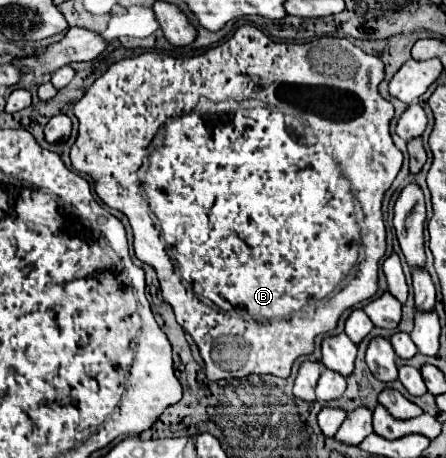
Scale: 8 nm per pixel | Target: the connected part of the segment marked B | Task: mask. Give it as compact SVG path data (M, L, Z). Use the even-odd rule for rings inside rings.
M245 24L245 26L241 26L241 28L237 28L237 30L235 30L235 34L233 34L233 36L231 36L231 38L229 38L229 40L227 40L227 42L223 42L223 44L219 44L219 46L215 46L215 48L209 48L209 50L207 50L207 52L205 52L205 54L197 54L197 55L194 55L194 56L187 56L187 58L182 58L182 57L174 57L174 56L171 56L171 55L169 55L169 54L165 54L165 53L160 53L160 52L155 52L155 51L150 51L150 50L149 50L149 51L146 51L146 52L143 52L143 53L141 53L141 54L139 54L139 56L135 56L135 58L127 58L127 60L121 60L121 62L115 62L115 64L111 64L111 66L109 66L109 68L107 68L107 72L105 72L105 74L103 74L103 76L101 76L101 78L97 78L97 80L95 80L95 82L93 82L93 84L91 84L91 88L89 88L89 90L87 90L87 92L85 92L85 96L83 96L83 98L81 98L81 100L79 100L79 102L77 102L77 104L75 104L75 106L73 106L73 114L75 114L75 116L77 116L77 120L79 120L79 136L77 136L77 140L75 140L75 144L73 144L73 146L71 146L71 166L73 166L73 168L75 168L75 170L77 170L77 172L83 172L83 174L89 174L89 176L91 176L91 178L93 178L93 182L95 182L95 192L97 192L97 196L99 196L99 198L101 198L101 200L103 200L103 202L105 202L105 204L107 204L107 206L109 206L109 208L115 208L115 210L121 210L121 212L123 212L123 214L125 214L125 216L127 216L127 218L129 218L129 224L131 224L131 228L133 228L133 236L135 236L135 256L137 256L137 258L139 258L139 260L141 260L141 262L143 262L143 264L149 264L149 266L151 266L151 268L155 268L155 272L157 272L157 278L159 278L159 284L161 284L161 296L163 296L163 300L165 300L165 302L167 302L167 304L169 304L169 306L171 306L171 308L173 308L173 312L175 312L175 320L177 320L177 322L179 322L179 324L181 324L181 328L183 328L183 330L185 330L185 332L187 332L187 334L189 334L189 336L191 336L191 338L193 338L193 342L195 342L195 344L197 344L197 348L199 348L199 352L201 352L201 356L203 356L203 362L205 362L205 376L207 376L207 380L223 380L223 378L245 378L245 376L247 376L247 374L259 374L259 376L263 376L263 374L273 374L273 376L279 376L279 378L287 378L287 376L289 376L289 374L291 374L291 368L293 368L293 364L295 364L295 360L297 360L297 358L301 358L301 356L309 356L309 354L313 354L313 350L315 350L315 336L319 336L319 334L329 334L329 332L333 332L333 330L335 330L335 328L337 328L337 322L339 322L339 318L341 318L341 314L343 314L343 312L345 312L345 310L347 310L347 308L353 308L353 306L355 306L355 304L359 304L359 302L363 302L363 300L367 300L367 298L371 298L371 296L373 296L373 294L375 294L375 292L377 292L377 262L379 262L379 260L381 260L381 258L383 258L383 254L385 254L385 251L386 251L386 228L385 228L385 224L383 224L383 214L381 214L381 202L383 202L383 196L385 196L385 192L387 192L387 190L389 190L389 186L391 186L391 182L393 182L393 180L395 180L395 176L397 176L397 174L399 174L399 170L401 170L401 164L403 164L403 154L401 154L401 150L399 150L399 148L397 148L397 146L395 146L395 144L393 144L393 140L391 140L391 134L389 134L389 122L391 122L391 118L393 118L393 106L391 106L391 102L387 102L387 100L385 100L385 98L381 98L381 94L379 94L379 92L377 92L377 86L379 86L379 82L381 82L381 80L383 80L383 78L385 78L385 70L383 70L383 62L381 62L381 60L379 60L379 58L377 58L377 56L371 56L371 54L365 54L365 52L363 52L363 50L361 50L361 48L357 48L357 46L355 46L355 44L353 44L353 42L351 42L351 40L347 40L347 38L331 38L331 36L323 36L323 38L315 38L315 42L307 42L307 44L305 44L305 43L303 43L303 44L300 44L300 43L296 43L296 42L273 42L273 40L269 40L269 38L267 38L267 36L265 36L265 34L263 34L263 32L261 32L261 30L257 30L257 28L255 28L255 26L251 26L251 24ZM228 99L234 99L234 100L236 100L236 101L238 101L238 102L237 102L237 104L235 104L235 106L229 106L229 108L231 108L231 110L229 110L229 112L227 112L227 110L225 110L225 112L223 112L223 110L221 110L221 106L215 106L215 102L216 102L216 103L217 103L217 102L222 102L222 101L226 101L226 100L228 100ZM315 134L321 134L321 138L325 138L325 142L327 142L327 150L329 150L329 152L331 152L331 154L333 154L333 156L335 156L335 158L337 158L337 160L339 160L339 162L341 162L341 164L339 164L339 162L337 162L337 160L335 160L335 158L333 158L333 156L331 156L331 154L329 154L329 152L327 152L327 150L325 150L325 146L323 146L323 144L321 144L321 142L319 142L319 138L317 138L317 136L315 136ZM149 208L151 208L151 210L153 210L153 216L155 216L155 226L157 226L157 230L159 230L159 234L161 234L161 238L163 238L163 242L165 242L165 246L167 246L167 248L165 248L165 246L163 246L163 242L161 242L161 238L159 238L159 234L157 234L157 230L155 230L155 226L153 226L153 220L151 220L151 210L149 210ZM361 246L365 246L365 258L363 258L363 262L361 262L361 264L359 264L359 266L357 266L357 262L359 262L359 252L361 252ZM355 266L357 266L357 268L359 268L359 276L357 276L357 278L355 278L355 280L351 280L351 284L349 284L349 286L347 286L347 288L345 288L345 290L341 290L341 294L333 294L333 290L337 290L337 286L339 286L339 284L341 284L341 282L343 282L343 280L345 280L345 278L347 278L347 276L349 276L349 272L351 272L351 270L353 270L353 268L355 268ZM181 280L183 280L183 282L185 282L185 286L189 286L189 288L191 288L191 290L193 290L193 292L195 292L195 294L197 294L197 296L199 296L199 298L205 298L205 300L209 300L209 302L211 302L211 304L213 304L213 306L215 306L215 308L219 308L219 310L221 310L221 312L219 312L219 310L215 310L215 308L211 308L211 306L207 306L207 304L203 304L203 302L199 302L199 298L197 298L197 296L195 296L195 294L193 294L193 292L189 292L189 290L185 290L185 286L183 286L183 284L181 284ZM233 308L241 308L241 310L245 310L245 312L247 312L247 314L249 314L249 316L253 316L253 318L259 318L259 320L271 320L271 322L265 322L265 324L261 324L261 322L255 322L255 320L235 320L235 318L227 318L227 316L225 316L225 314L223 314L223 312L229 312L229 310L233 310Z

